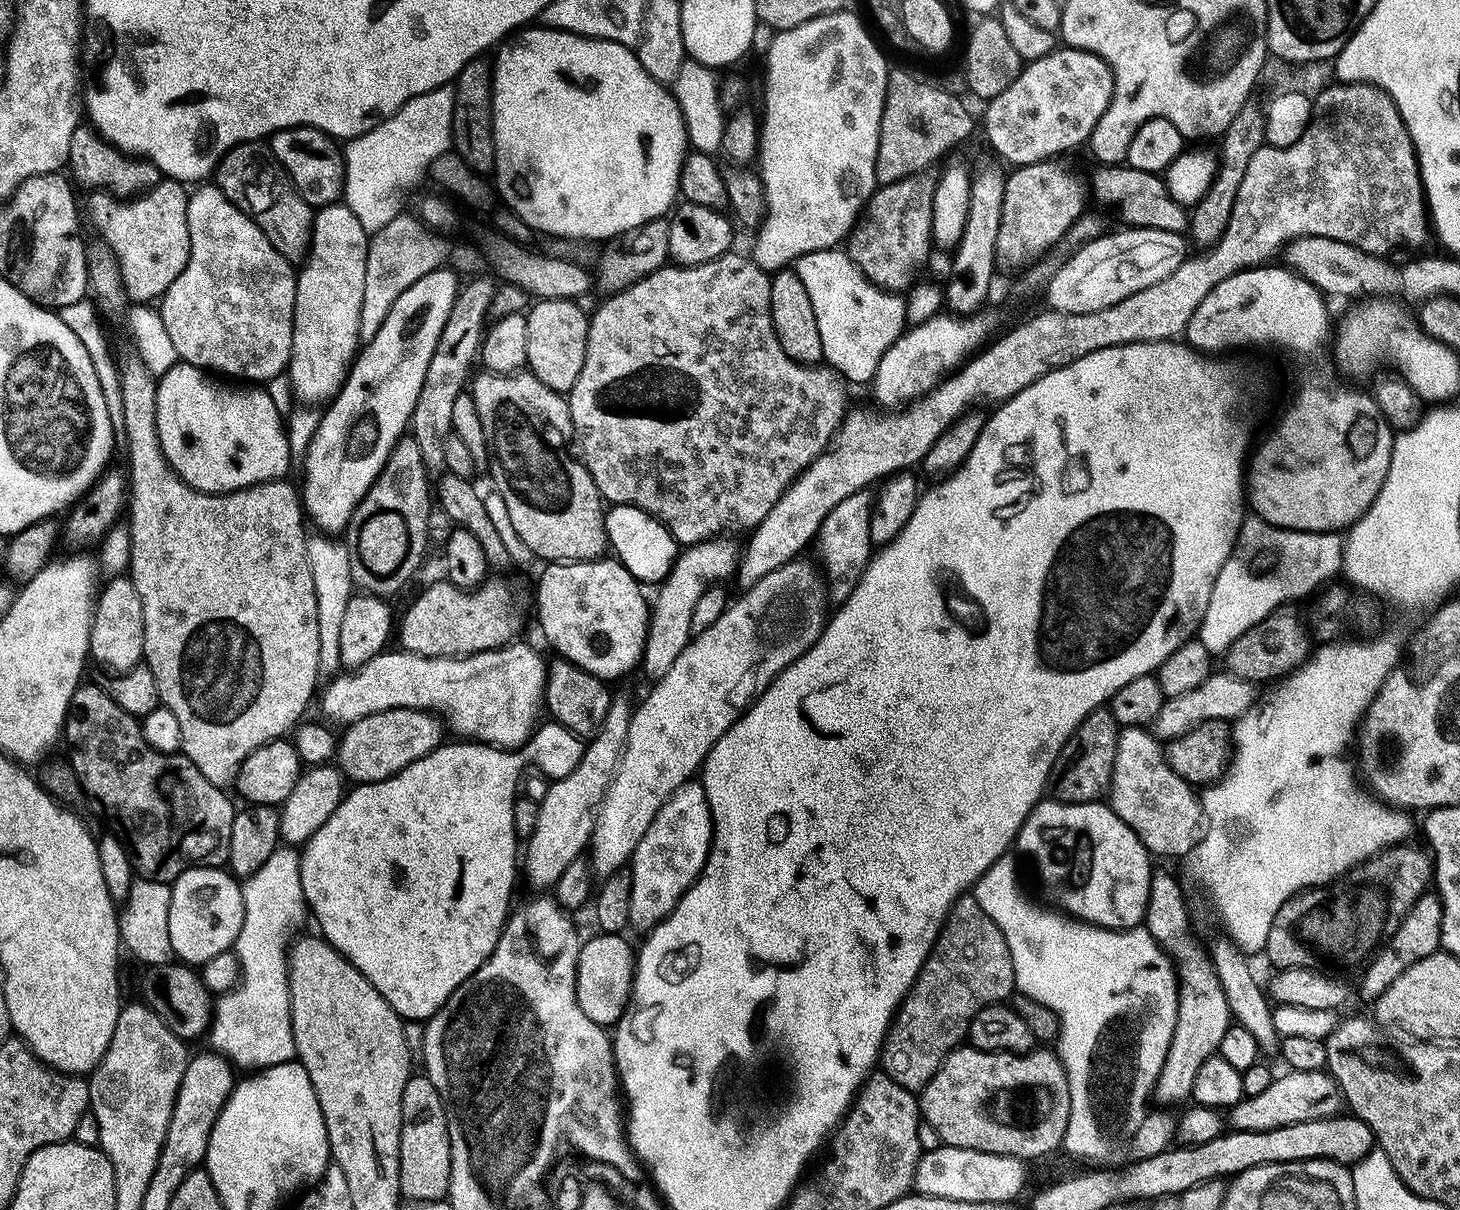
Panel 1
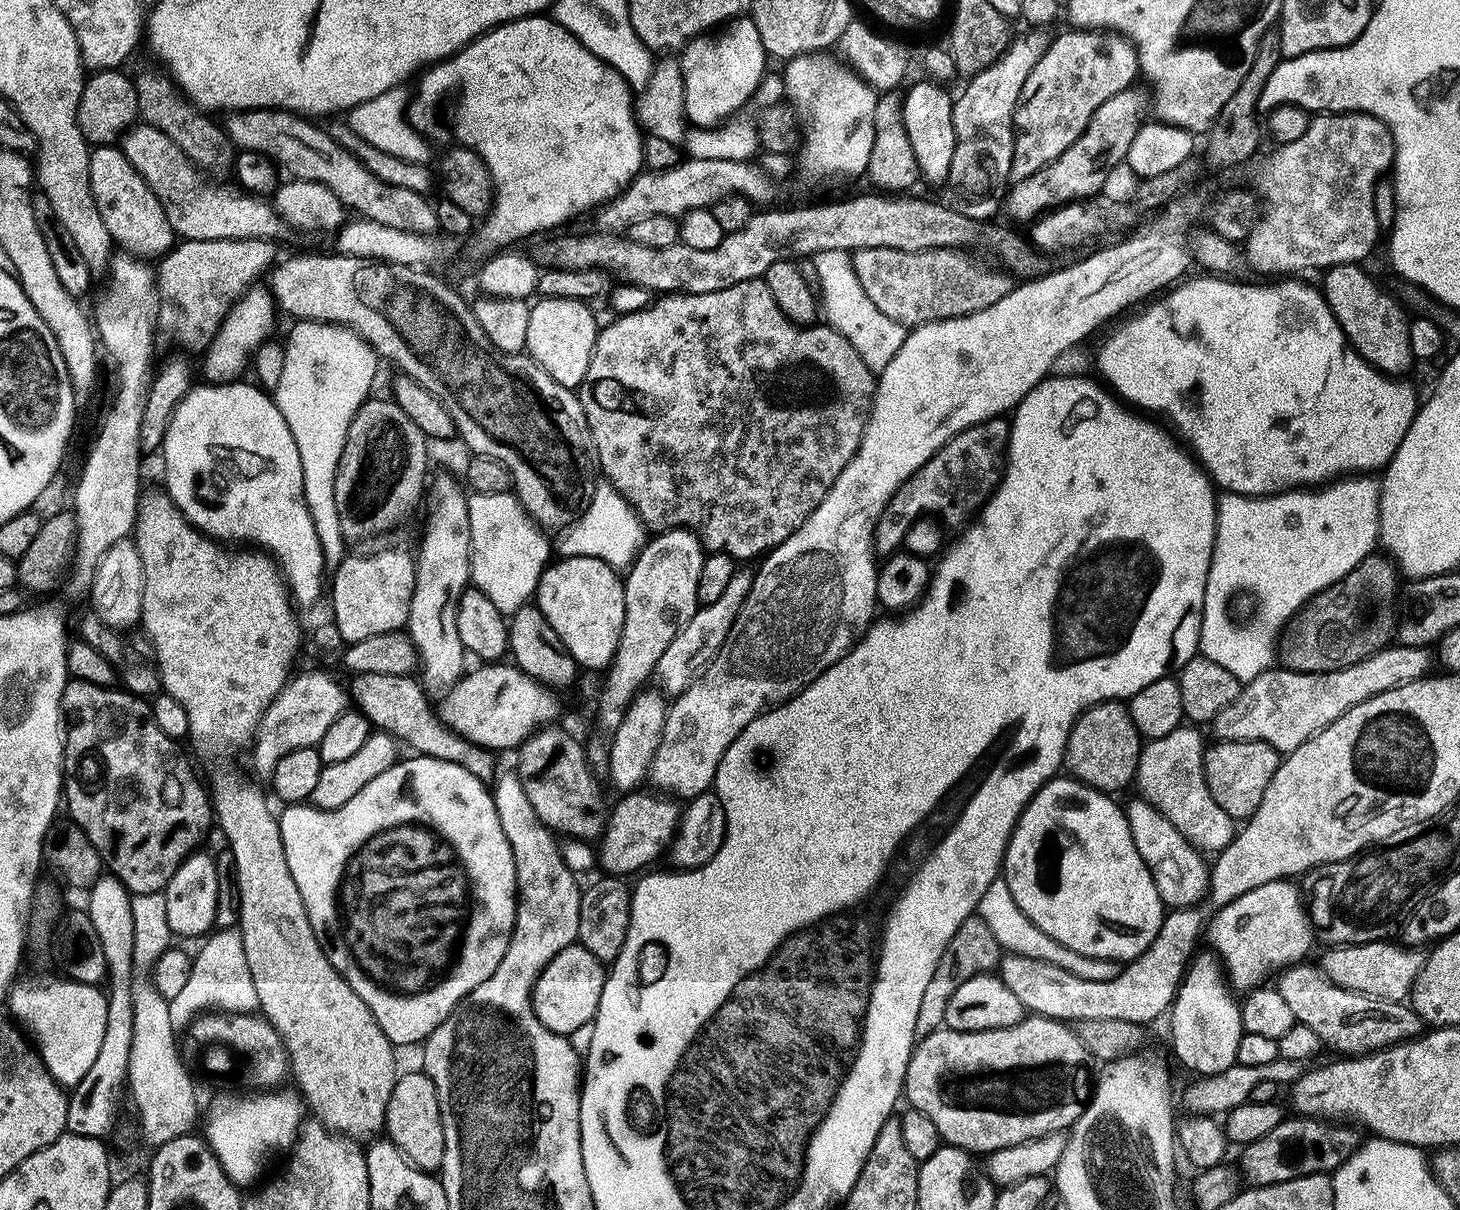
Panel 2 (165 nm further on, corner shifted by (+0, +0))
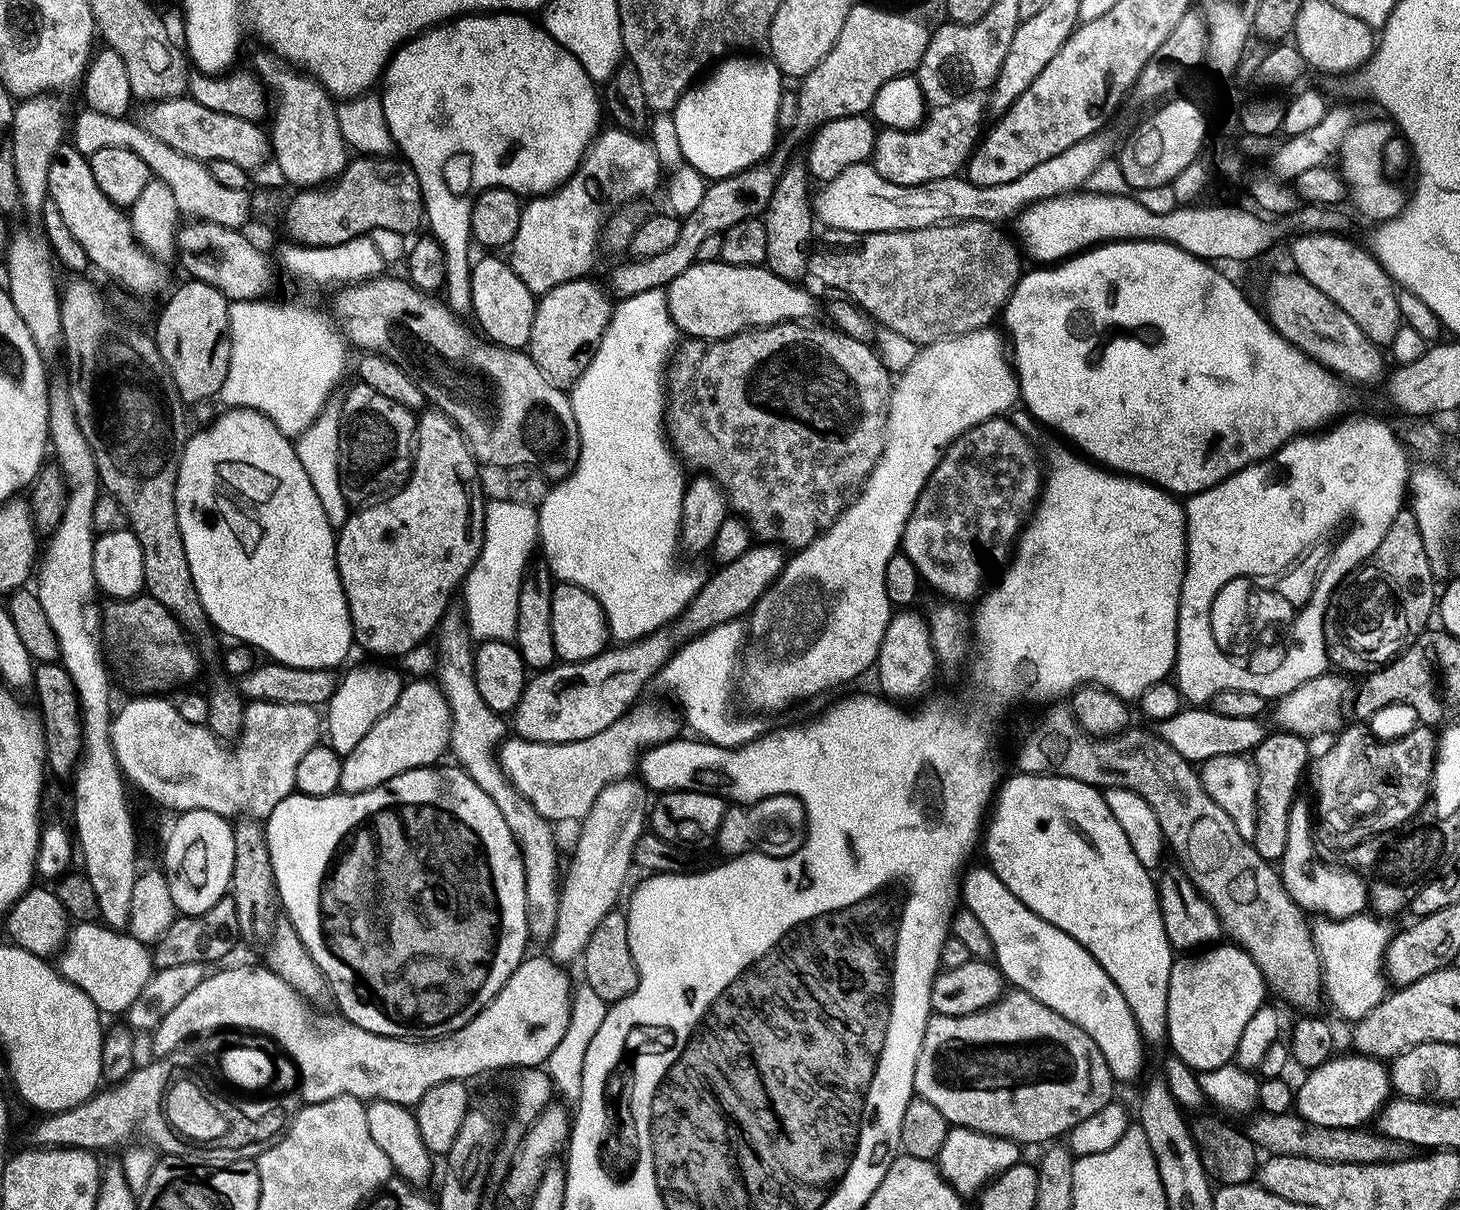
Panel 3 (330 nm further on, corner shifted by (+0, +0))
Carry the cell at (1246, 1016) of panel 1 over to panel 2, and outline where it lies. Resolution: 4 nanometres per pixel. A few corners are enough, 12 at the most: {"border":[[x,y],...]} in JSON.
{"border":[[1126,804],[1161,902],[1199,905],[1205,857],[1153,804]]}

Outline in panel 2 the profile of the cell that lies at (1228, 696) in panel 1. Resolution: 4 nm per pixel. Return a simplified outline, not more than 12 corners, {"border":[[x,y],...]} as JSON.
{"border":[[1418,648],[1342,671],[1268,669],[1214,736],[1293,752],[1358,702],[1423,679]]}

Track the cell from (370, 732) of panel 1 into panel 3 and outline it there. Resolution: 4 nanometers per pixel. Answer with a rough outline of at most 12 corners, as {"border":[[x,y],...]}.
{"border":[[781,545],[719,565],[671,626],[525,683],[513,733],[576,742],[614,726],[677,648],[747,617]]}

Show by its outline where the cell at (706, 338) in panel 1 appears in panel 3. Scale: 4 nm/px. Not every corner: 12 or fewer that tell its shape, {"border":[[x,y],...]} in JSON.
{"border":[[785,322],[685,339],[664,427],[757,541],[874,470],[893,373]]}

